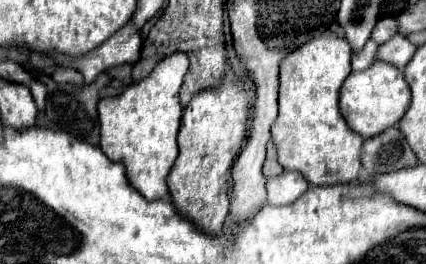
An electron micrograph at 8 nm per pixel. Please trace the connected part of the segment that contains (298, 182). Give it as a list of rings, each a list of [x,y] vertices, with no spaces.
[[[283,172],[281,176],[267,180],[267,202],[285,206],[295,202],[309,188],[307,180],[299,172]]]

